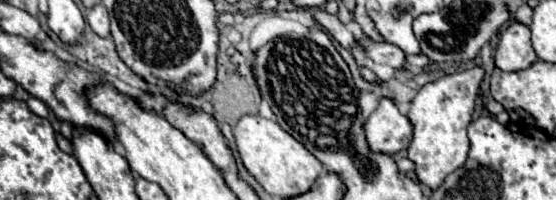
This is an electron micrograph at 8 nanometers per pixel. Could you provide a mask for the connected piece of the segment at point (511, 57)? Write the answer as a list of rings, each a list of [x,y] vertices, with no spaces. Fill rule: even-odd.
[[[511,23],[503,33],[495,51],[495,65],[501,71],[513,73],[527,69],[537,61],[537,53],[531,47],[531,31],[521,23]]]

